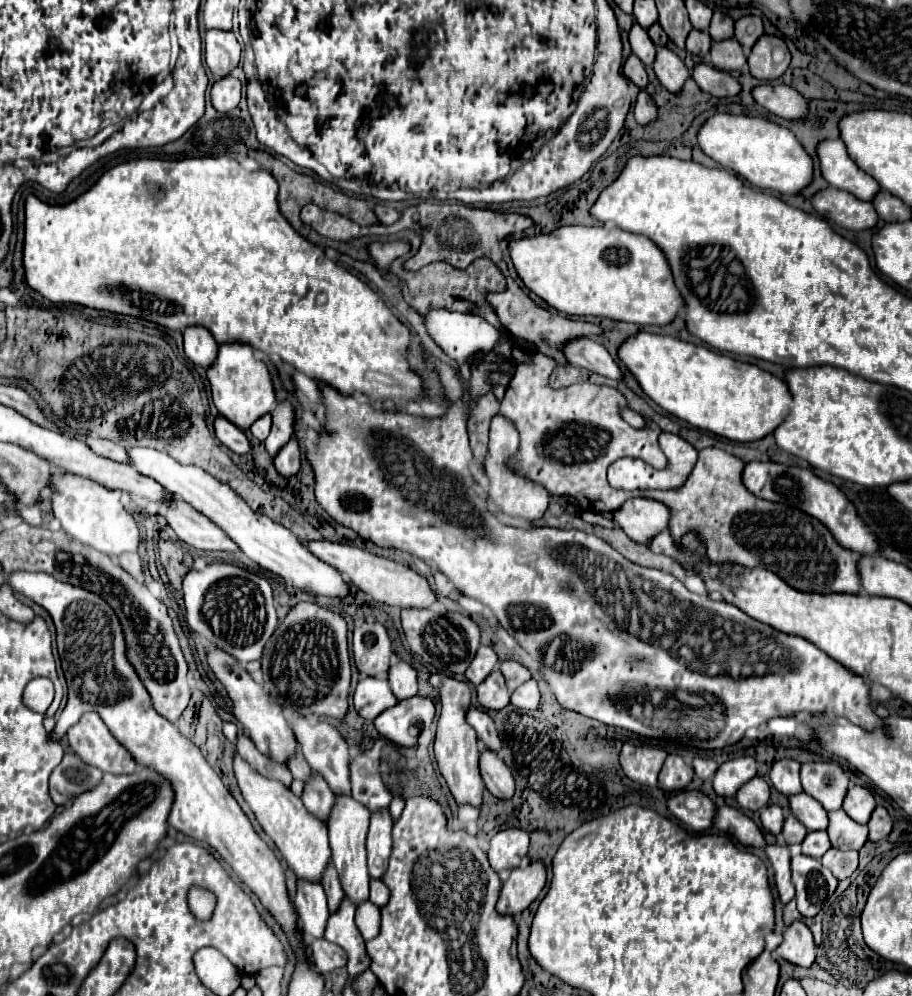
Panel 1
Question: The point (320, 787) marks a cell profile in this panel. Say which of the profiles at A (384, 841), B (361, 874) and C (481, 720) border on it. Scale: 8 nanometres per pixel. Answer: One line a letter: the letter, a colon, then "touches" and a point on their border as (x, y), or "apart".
A: apart
B: touches (332, 809)
C: apart

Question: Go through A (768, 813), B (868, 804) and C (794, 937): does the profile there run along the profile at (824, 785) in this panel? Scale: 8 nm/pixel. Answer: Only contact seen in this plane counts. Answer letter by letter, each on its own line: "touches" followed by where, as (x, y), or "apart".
A: apart
B: touches (844, 797)
C: apart

